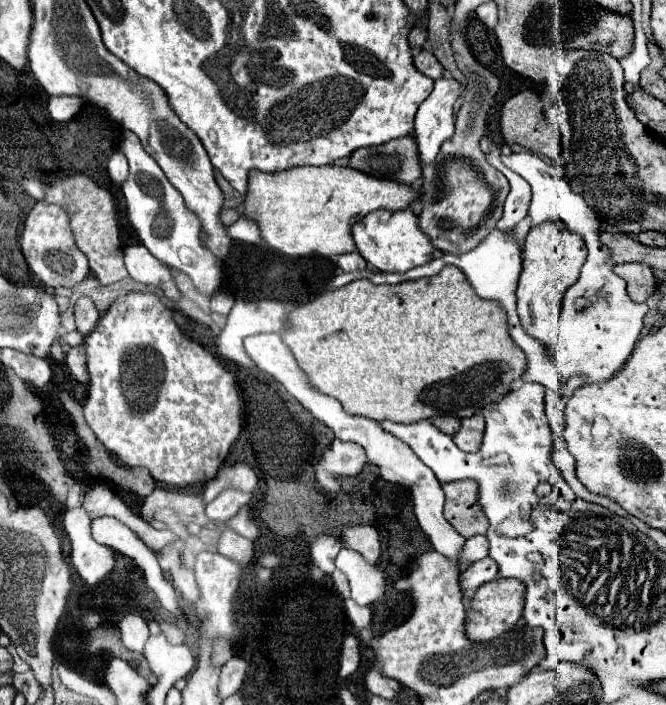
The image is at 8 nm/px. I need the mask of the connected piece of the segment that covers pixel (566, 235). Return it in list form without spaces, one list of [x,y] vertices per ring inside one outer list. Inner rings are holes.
[[[544,222],[532,228],[526,236],[522,274],[516,290],[518,316],[526,334],[542,342],[548,352],[552,352],[552,344],[556,338],[556,320],[560,314],[562,298],[566,290],[578,280],[584,256],[586,256],[586,246],[580,240],[580,236],[572,236],[572,232],[568,232],[566,228],[558,228],[554,222]]]

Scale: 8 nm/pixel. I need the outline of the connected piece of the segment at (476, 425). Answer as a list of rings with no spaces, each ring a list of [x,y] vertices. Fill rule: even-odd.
[[[476,414],[470,418],[462,418],[460,430],[452,438],[464,452],[476,452],[480,448],[482,436],[484,436],[484,416]]]

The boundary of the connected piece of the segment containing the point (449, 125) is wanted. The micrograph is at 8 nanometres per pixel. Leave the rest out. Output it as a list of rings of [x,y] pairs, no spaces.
[[[438,78],[432,94],[420,104],[414,120],[414,140],[422,164],[430,164],[442,142],[454,134],[454,104],[460,96],[460,84],[452,78]]]

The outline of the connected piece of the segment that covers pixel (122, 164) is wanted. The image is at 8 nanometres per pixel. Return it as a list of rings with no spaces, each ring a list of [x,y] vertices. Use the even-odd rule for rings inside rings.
[[[116,150],[110,156],[110,160],[107,163],[107,171],[114,184],[120,184],[120,182],[126,180],[126,176],[128,176],[128,160],[126,160],[122,150]]]

